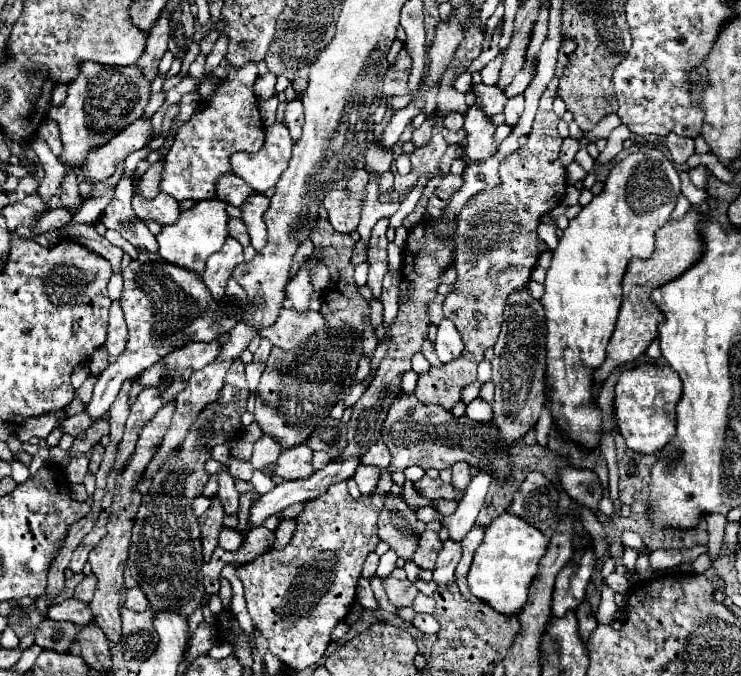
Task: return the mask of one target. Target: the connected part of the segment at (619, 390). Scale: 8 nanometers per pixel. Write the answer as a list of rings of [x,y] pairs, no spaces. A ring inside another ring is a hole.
[[[640,364],[624,370],[616,384],[614,412],[618,430],[626,440],[626,446],[640,454],[654,454],[666,446],[674,436],[676,420],[674,408],[682,398],[680,376],[668,364]]]

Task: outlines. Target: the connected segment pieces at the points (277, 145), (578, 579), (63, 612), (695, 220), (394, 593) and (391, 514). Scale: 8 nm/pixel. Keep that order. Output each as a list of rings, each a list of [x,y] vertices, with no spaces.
[[[282,122],[266,128],[262,152],[238,152],[230,158],[234,174],[246,180],[256,192],[266,192],[276,186],[282,172],[288,168],[292,154],[292,138]]]
[[[592,548],[586,550],[586,554],[580,558],[578,568],[570,568],[570,564],[556,576],[554,586],[554,598],[552,598],[552,612],[554,616],[564,616],[566,612],[576,612],[576,608],[582,604],[588,580],[592,576],[594,568],[594,552]]]
[[[76,598],[64,600],[62,604],[56,604],[48,610],[48,616],[52,620],[70,620],[76,626],[86,626],[90,622],[94,622],[94,614],[90,610],[90,604],[82,604]]]
[[[692,208],[684,218],[668,220],[668,224],[664,224],[660,230],[656,231],[654,254],[648,260],[640,260],[640,258],[630,260],[628,270],[624,274],[624,282],[622,282],[624,302],[620,308],[616,330],[608,344],[606,360],[594,374],[596,382],[604,382],[614,368],[636,360],[642,352],[646,352],[646,348],[658,336],[658,324],[664,322],[664,316],[658,310],[658,306],[650,300],[650,292],[654,288],[678,278],[686,268],[694,266],[694,262],[700,260],[700,256],[702,256],[702,238],[698,232],[700,218],[702,218],[702,214],[696,208]]]
[[[394,570],[392,576],[384,578],[384,588],[388,592],[388,598],[390,602],[396,606],[396,608],[402,608],[402,606],[410,606],[414,596],[418,594],[416,586],[406,578],[406,574],[402,570]]]
[[[386,494],[386,506],[378,518],[378,536],[404,560],[412,560],[418,546],[416,522],[416,512],[400,496]]]

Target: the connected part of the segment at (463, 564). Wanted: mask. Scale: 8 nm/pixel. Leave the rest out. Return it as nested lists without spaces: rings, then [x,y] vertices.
[[[472,528],[466,538],[462,540],[462,558],[456,566],[456,578],[462,578],[468,574],[468,568],[472,564],[472,558],[474,558],[474,552],[476,548],[482,544],[482,538],[484,538],[484,528]]]

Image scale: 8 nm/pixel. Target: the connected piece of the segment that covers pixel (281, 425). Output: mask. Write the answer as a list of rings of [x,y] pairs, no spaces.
[[[318,220],[310,240],[314,242],[314,248],[322,248],[322,254],[326,254],[326,262],[322,262],[324,266],[328,266],[330,270],[330,282],[322,294],[322,316],[326,316],[326,332],[320,332],[318,336],[312,336],[308,342],[302,344],[302,348],[298,348],[298,352],[282,352],[280,348],[272,348],[268,362],[272,364],[274,360],[278,360],[278,370],[266,370],[268,378],[266,388],[262,388],[258,392],[256,398],[256,408],[254,408],[254,416],[258,426],[262,428],[262,432],[270,438],[274,438],[282,450],[286,448],[294,448],[302,442],[306,442],[310,438],[310,432],[324,420],[330,416],[330,410],[340,402],[340,398],[346,396],[346,390],[354,384],[354,374],[358,368],[358,362],[362,358],[362,332],[364,332],[364,322],[370,318],[370,306],[368,300],[362,298],[362,294],[358,292],[356,280],[354,280],[354,266],[350,266],[350,258],[352,258],[352,250],[354,250],[354,240],[350,234],[342,234],[342,232],[334,232],[334,228],[328,224],[328,220]]]

